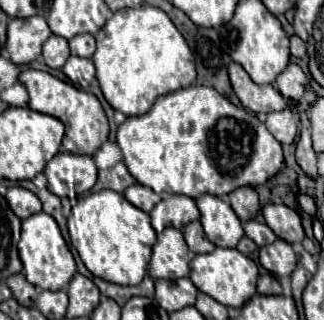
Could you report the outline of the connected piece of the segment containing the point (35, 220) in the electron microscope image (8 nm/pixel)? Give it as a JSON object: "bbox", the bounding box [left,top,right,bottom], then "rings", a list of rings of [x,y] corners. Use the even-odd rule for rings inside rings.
{"bbox":[18,212,76,290],"rings":[[[38,212],[32,214],[30,218],[22,220],[22,238],[18,242],[18,252],[20,260],[24,264],[24,276],[26,280],[42,290],[64,290],[70,282],[70,278],[76,274],[76,264],[72,258],[72,252],[68,250],[58,224],[50,214]]]}

